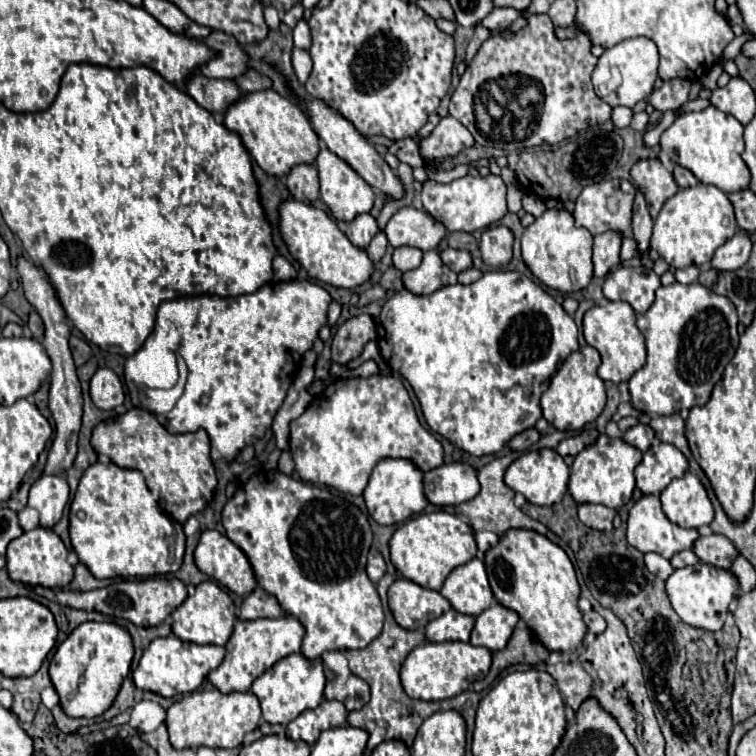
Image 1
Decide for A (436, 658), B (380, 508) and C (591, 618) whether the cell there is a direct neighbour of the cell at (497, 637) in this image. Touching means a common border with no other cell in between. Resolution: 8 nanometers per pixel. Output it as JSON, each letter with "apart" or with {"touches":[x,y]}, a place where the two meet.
{"A":{"touches":[480,646]},"B":"apart","C":"apart"}

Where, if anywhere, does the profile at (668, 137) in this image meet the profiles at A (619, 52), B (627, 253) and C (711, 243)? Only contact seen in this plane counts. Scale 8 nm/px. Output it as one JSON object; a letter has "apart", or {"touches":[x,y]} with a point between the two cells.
{"A":"apart","B":"apart","C":{"touches":[714,185]}}

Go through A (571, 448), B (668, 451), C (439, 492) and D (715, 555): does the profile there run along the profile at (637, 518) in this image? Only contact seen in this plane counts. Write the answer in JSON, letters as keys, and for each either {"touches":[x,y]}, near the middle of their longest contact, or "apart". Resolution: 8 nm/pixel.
{"A":"apart","B":{"touches":[652,494]},"C":"apart","D":{"touches":[693,542]}}

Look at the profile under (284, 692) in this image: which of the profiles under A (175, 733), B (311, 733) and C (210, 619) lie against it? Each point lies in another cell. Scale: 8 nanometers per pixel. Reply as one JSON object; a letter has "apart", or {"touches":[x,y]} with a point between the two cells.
{"A":{"touches":[259,703]},"B":{"touches":[302,712]},"C":"apart"}

